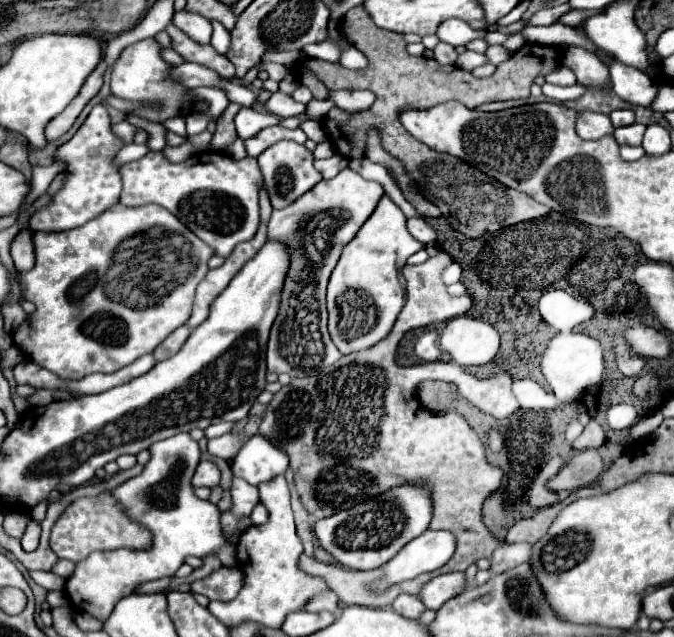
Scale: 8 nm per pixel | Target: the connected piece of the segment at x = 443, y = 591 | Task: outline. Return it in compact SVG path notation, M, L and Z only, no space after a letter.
M464 571L462 573L446 573L446 575L440 575L432 581L428 581L428 585L424 585L424 589L420 593L420 599L428 609L438 611L446 601L454 599L464 589L468 589Z

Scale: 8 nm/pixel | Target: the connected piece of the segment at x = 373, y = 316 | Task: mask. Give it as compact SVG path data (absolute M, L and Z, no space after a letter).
M384 195L370 219L344 247L328 283L328 329L340 353L348 355L368 349L392 331L396 317L406 303L402 267L406 265L406 259L420 249L424 249L424 245L408 233L406 217L400 207Z

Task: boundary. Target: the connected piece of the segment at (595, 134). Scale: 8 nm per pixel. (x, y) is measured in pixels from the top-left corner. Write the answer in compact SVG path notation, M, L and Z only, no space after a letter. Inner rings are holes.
M580 113L576 119L576 131L582 139L600 139L604 135L612 135L614 127L610 127L610 117L602 113Z

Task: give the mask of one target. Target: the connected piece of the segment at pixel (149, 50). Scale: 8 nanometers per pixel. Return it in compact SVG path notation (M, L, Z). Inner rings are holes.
M146 39L146 41L140 41L136 45L130 45L128 49L122 51L122 55L118 57L118 61L112 67L112 81L110 81L112 95L122 97L122 99L130 99L130 101L148 101L154 105L160 103L160 107L134 111L134 115L146 117L150 121L162 123L162 121L176 117L176 115L188 115L192 111L194 101L186 95L184 85L170 81L168 69L170 69L170 65L162 61L160 45L154 39Z

